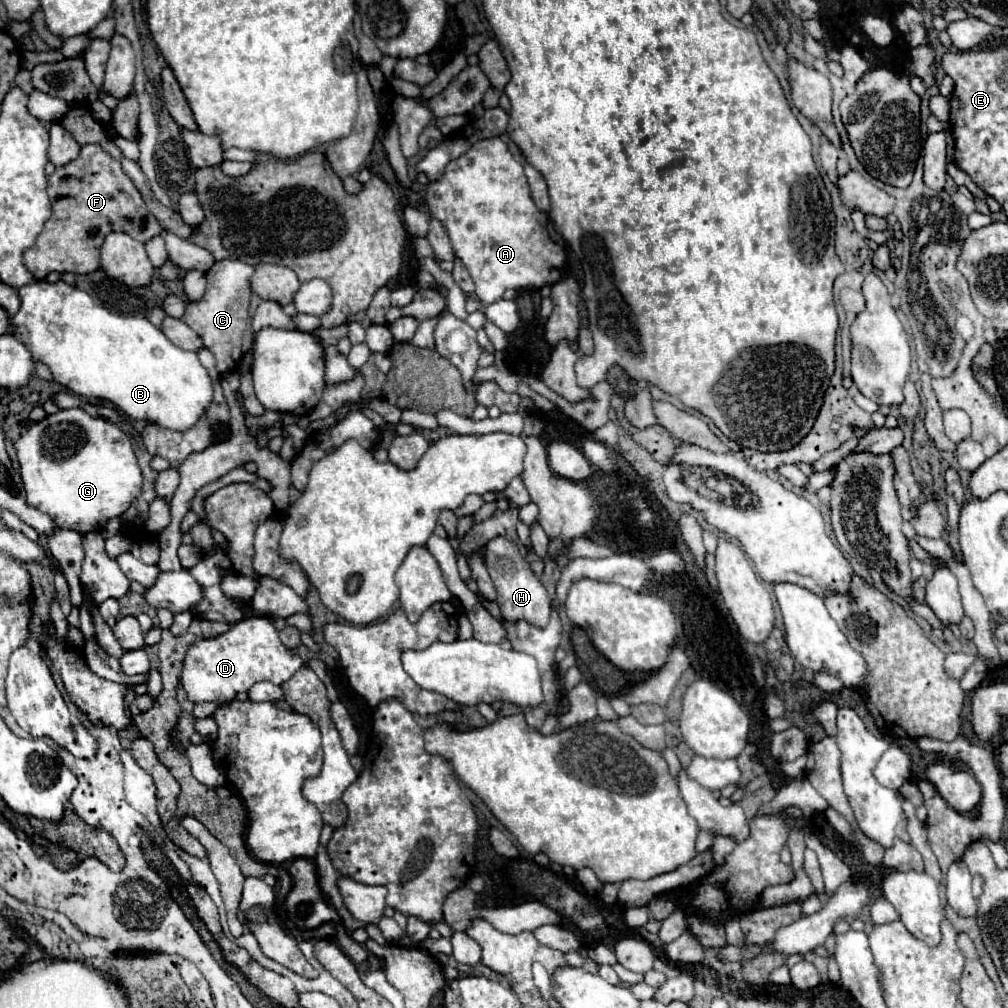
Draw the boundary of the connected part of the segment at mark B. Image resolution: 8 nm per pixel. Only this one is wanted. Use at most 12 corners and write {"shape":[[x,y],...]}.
{"shape":[[19,287],[13,337],[73,393],[189,429],[213,387],[145,316]]}

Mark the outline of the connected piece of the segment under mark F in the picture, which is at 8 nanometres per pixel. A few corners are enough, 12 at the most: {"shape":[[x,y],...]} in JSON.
{"shape":[[99,145],[57,167],[25,265],[99,269],[113,231],[165,231]]}

